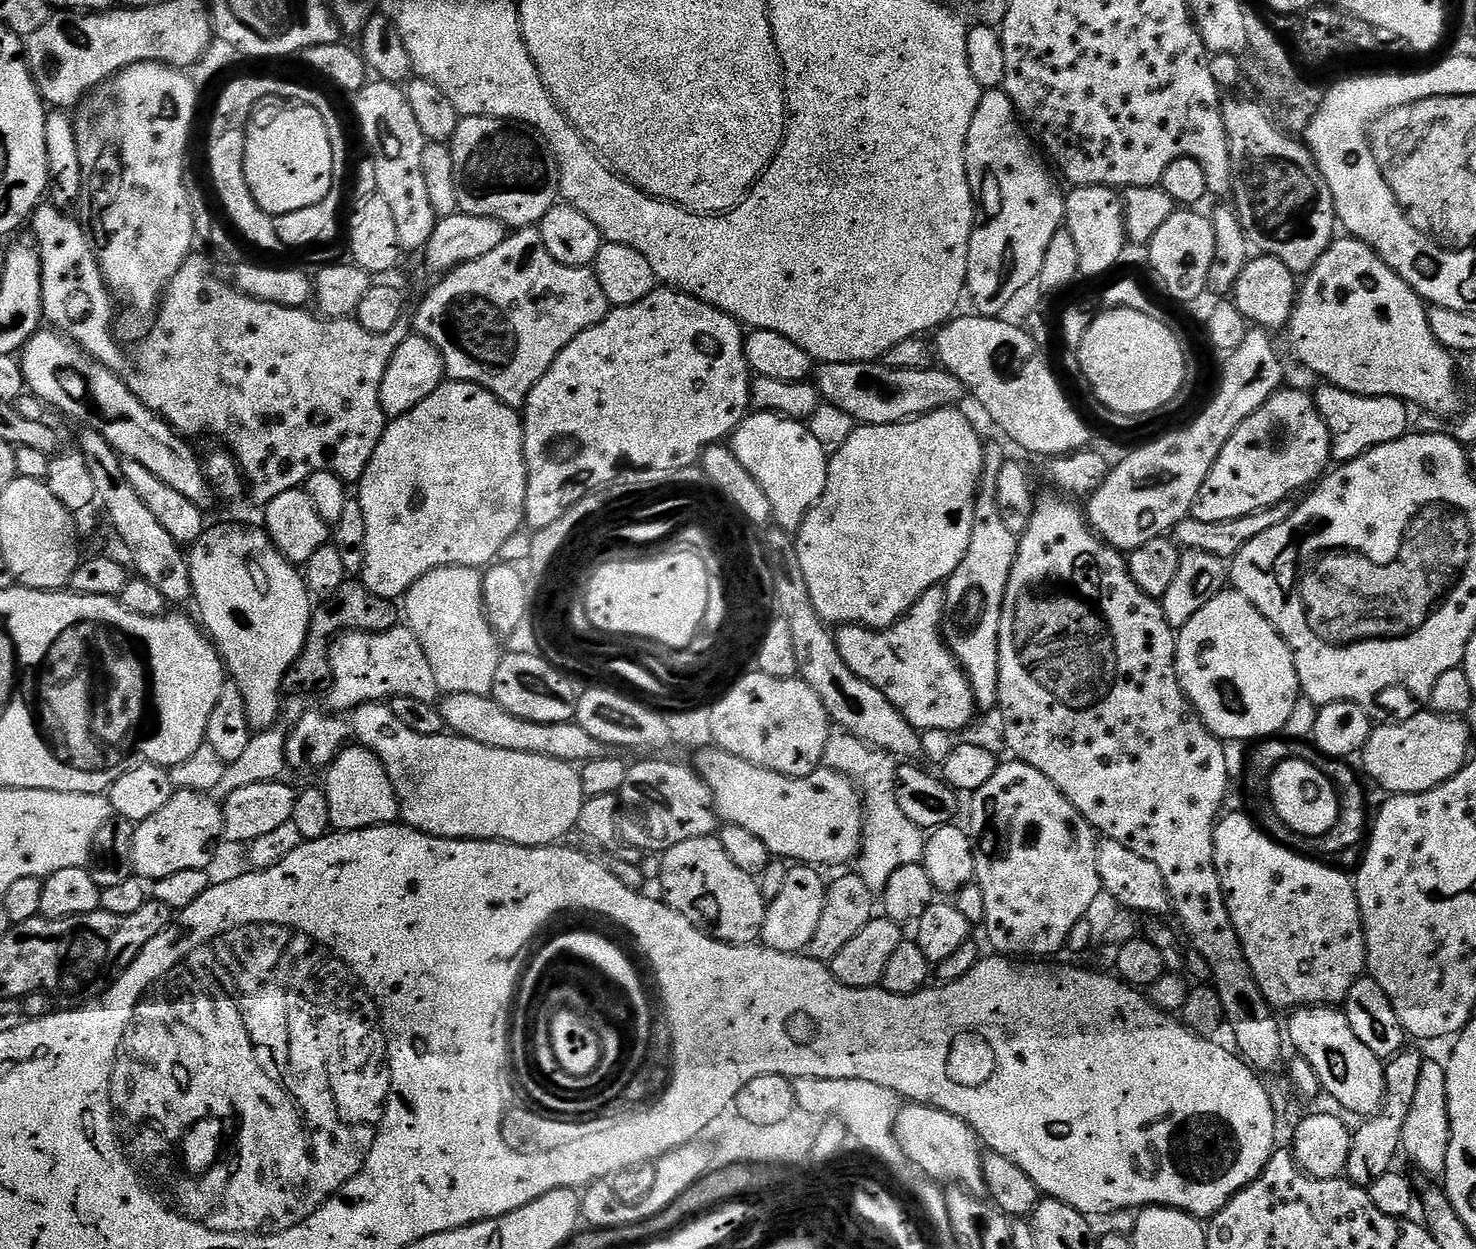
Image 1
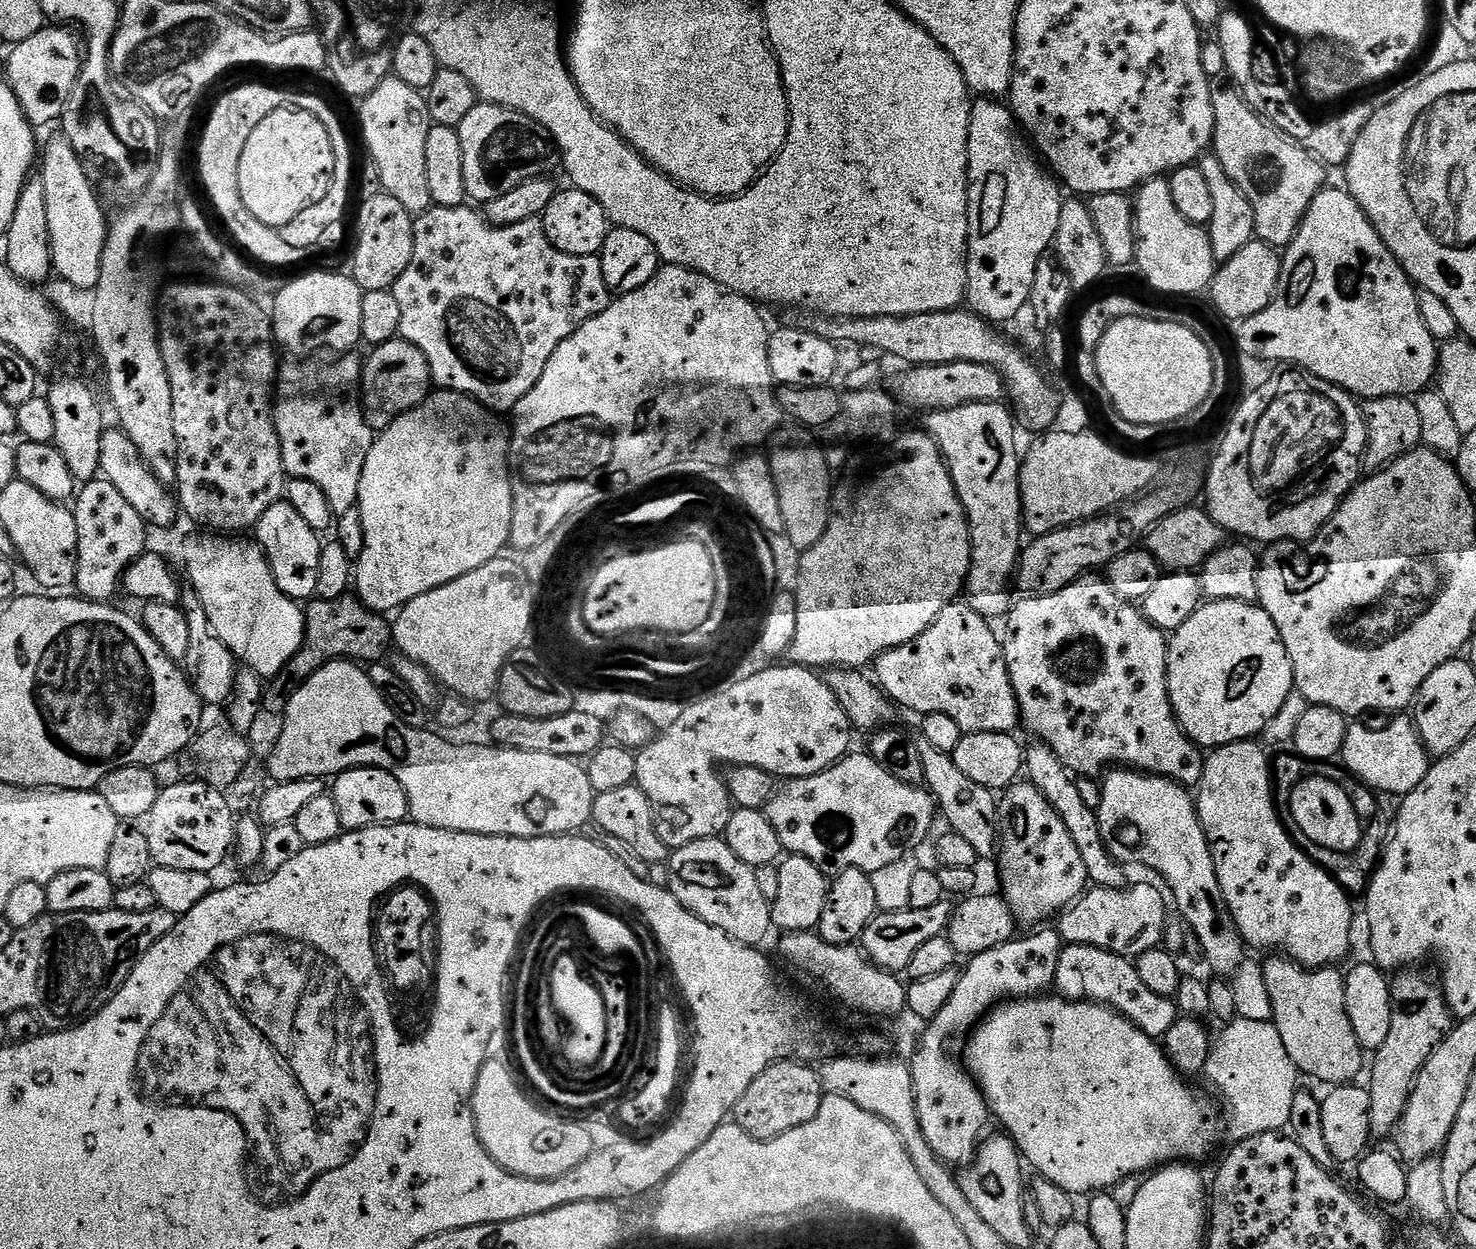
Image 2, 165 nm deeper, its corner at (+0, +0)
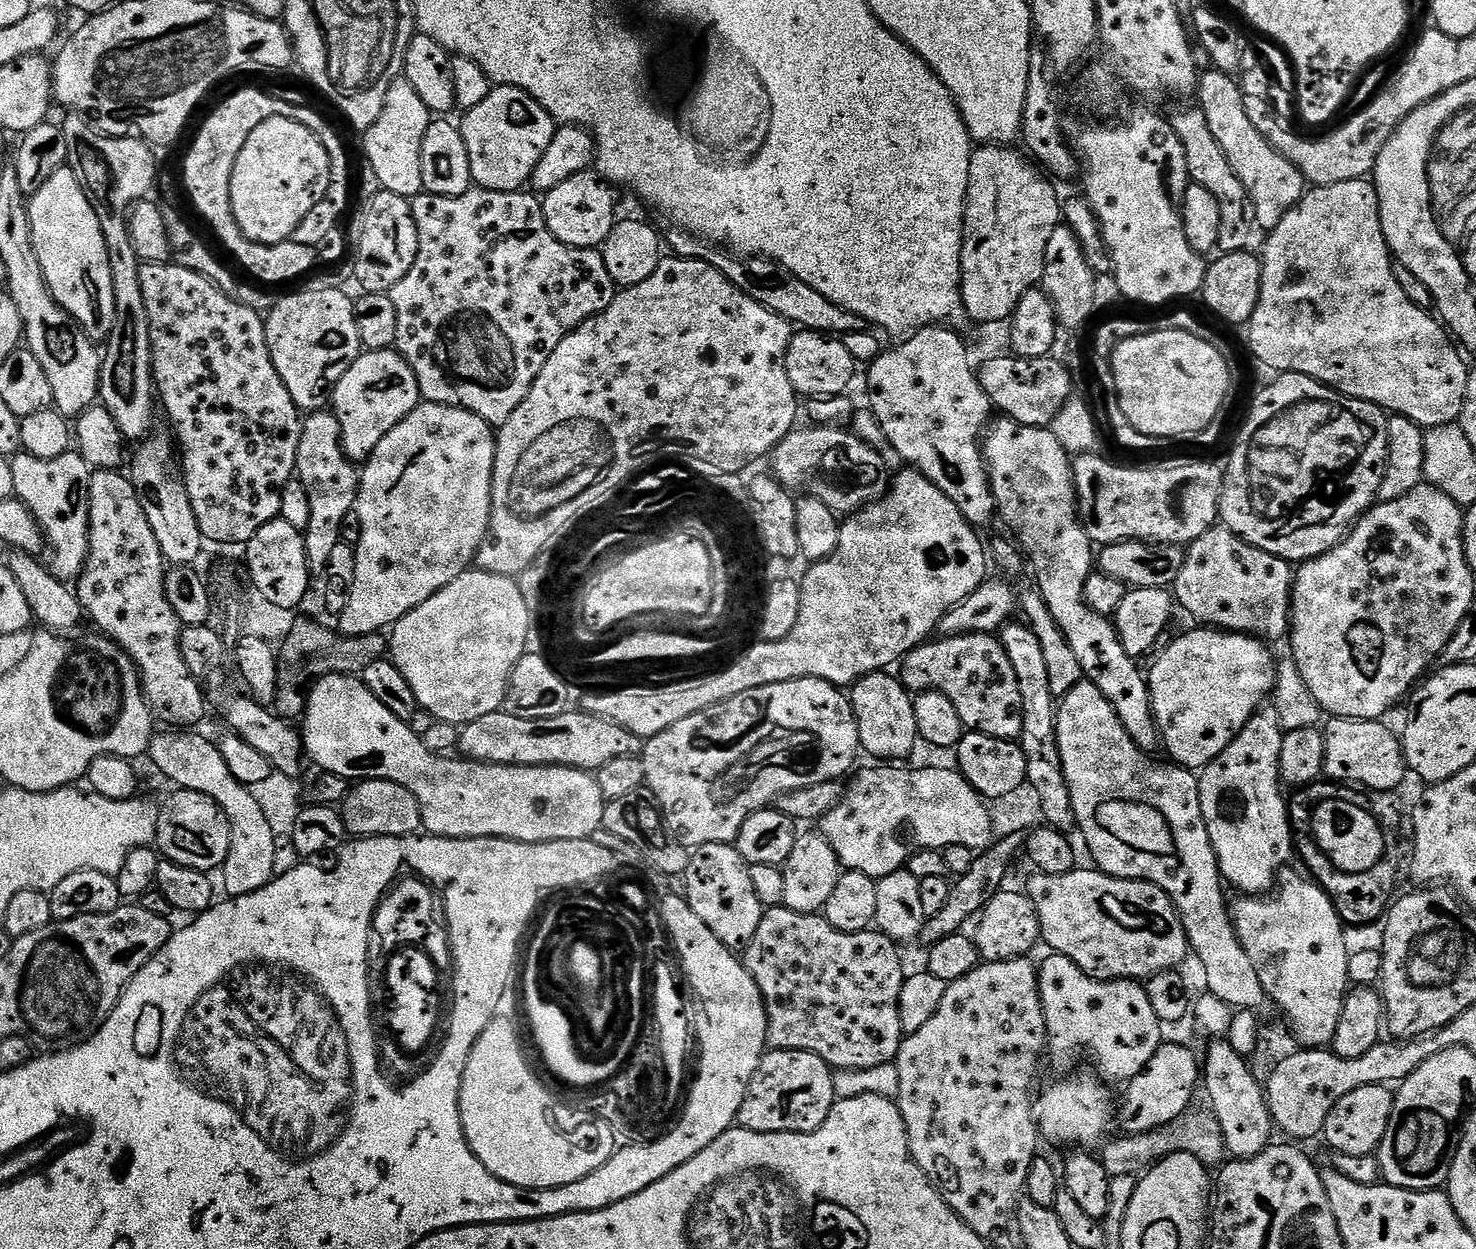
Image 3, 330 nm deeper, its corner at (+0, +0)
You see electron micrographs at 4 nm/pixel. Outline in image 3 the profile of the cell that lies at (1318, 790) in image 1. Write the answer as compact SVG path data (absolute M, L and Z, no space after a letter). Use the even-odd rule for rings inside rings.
M1322 800L1311 811L1312 836L1337 870L1360 874L1376 866L1386 851L1380 823L1367 807L1342 800Z

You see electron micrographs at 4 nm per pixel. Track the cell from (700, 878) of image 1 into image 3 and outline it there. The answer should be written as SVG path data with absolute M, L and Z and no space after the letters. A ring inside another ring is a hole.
M707 844L695 849L688 857L688 869L685 870L686 894L684 899L714 930L714 934L734 953L743 953L750 946L758 922L764 917L764 904L758 902L758 893L750 883L750 866L742 854L732 844Z

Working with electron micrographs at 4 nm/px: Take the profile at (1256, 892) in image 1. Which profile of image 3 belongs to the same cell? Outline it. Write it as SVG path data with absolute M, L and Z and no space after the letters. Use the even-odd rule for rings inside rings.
M1261 707L1230 746L1215 756L1198 776L1202 818L1214 846L1221 877L1240 894L1271 893L1278 873L1287 865L1284 863L1294 856L1288 805L1285 794L1280 793L1280 751L1284 734L1275 707Z

